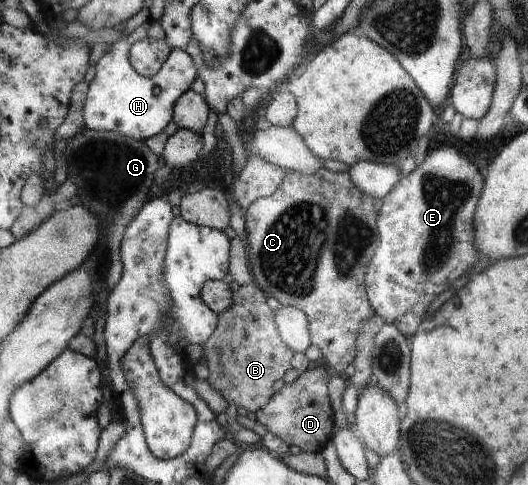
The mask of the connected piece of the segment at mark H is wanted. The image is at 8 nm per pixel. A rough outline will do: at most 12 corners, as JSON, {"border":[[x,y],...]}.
{"border":[[149,18],[95,64],[85,128],[141,141],[174,121],[176,101],[199,77],[172,48],[145,77],[130,49],[166,41]]}

